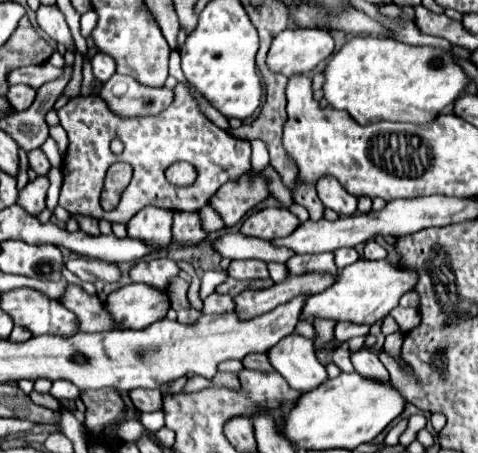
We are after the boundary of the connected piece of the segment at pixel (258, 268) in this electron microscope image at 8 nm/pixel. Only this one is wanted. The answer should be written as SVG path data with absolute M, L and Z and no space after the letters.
M233 260L227 268L227 274L235 280L257 280L257 278L269 278L267 264L261 260Z

